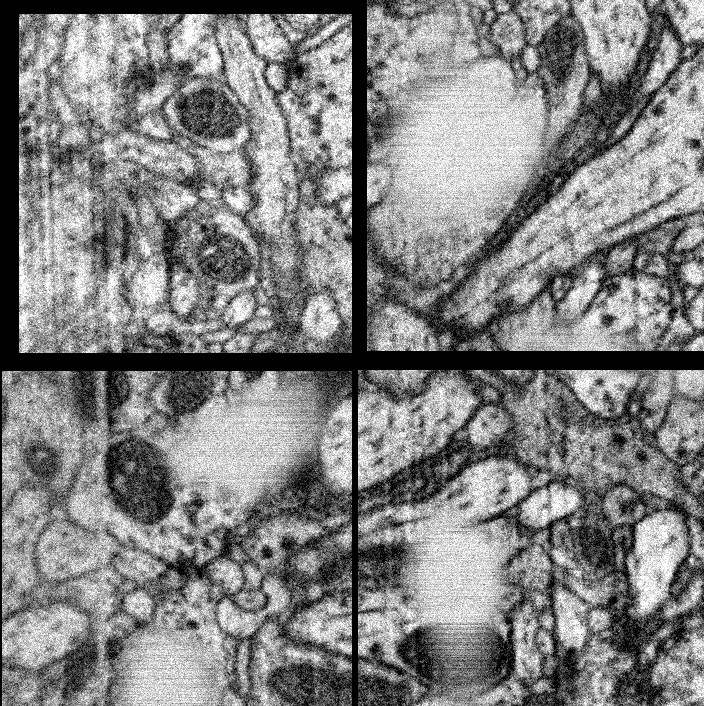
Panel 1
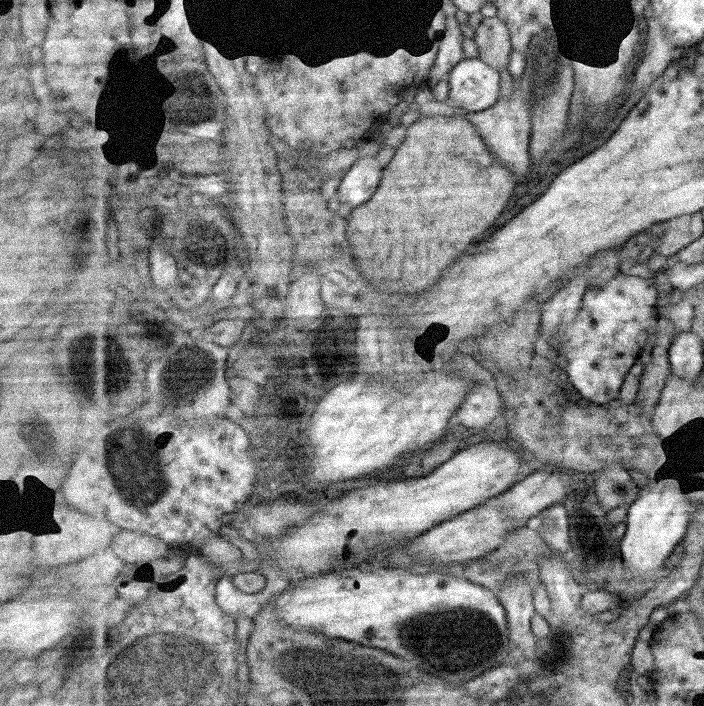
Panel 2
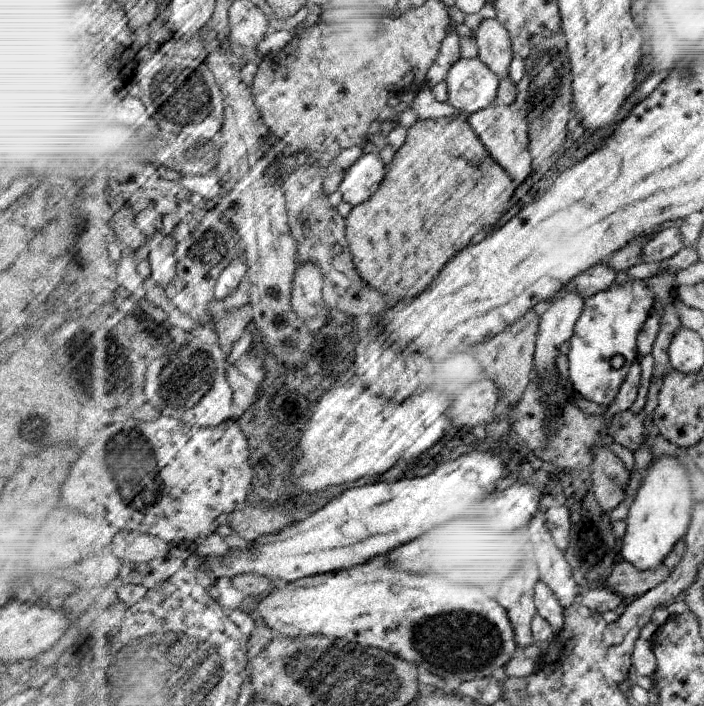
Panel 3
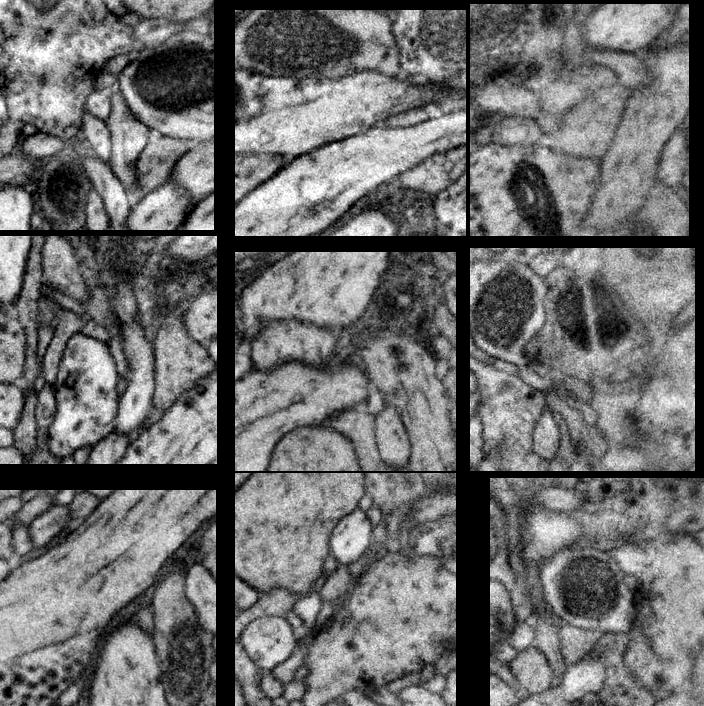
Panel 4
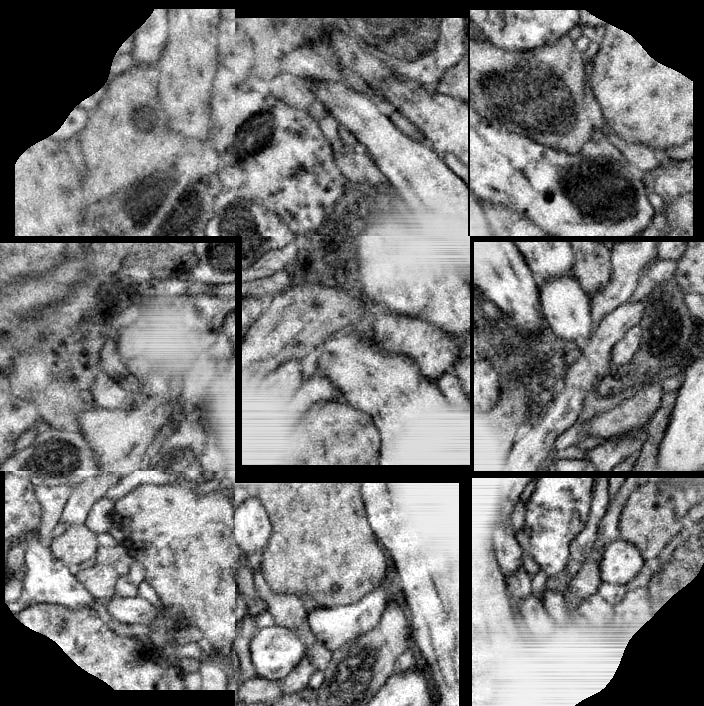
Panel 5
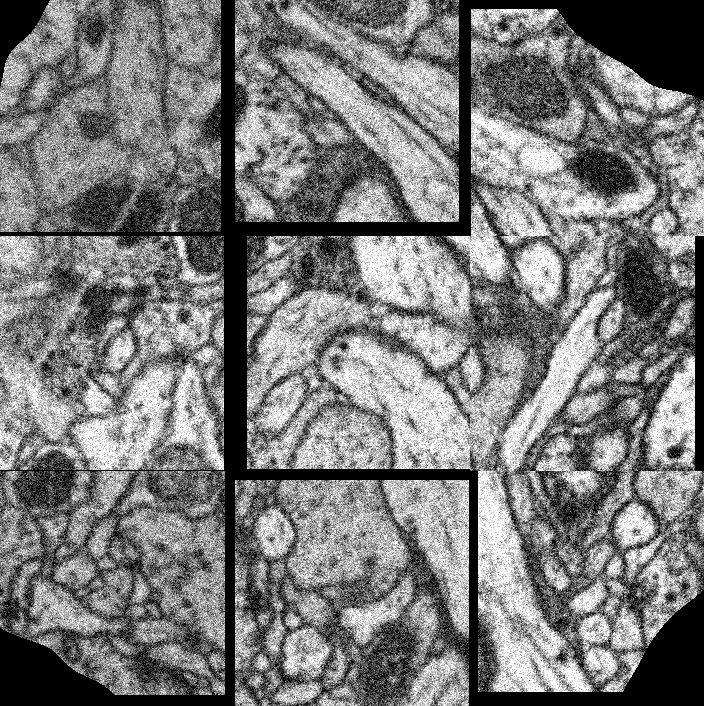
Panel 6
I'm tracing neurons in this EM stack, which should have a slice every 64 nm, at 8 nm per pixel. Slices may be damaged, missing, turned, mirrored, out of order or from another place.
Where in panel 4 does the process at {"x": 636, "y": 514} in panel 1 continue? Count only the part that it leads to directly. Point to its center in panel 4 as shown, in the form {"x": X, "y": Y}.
{"x": 60, "y": 268}

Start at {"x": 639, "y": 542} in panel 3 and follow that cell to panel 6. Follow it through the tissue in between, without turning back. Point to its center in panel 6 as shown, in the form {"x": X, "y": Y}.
{"x": 679, "y": 438}

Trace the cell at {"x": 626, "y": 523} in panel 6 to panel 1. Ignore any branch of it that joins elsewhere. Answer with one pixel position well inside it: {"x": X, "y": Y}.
{"x": 690, "y": 375}

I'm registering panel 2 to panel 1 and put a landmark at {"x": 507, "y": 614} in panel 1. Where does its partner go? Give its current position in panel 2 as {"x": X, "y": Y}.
{"x": 502, "y": 597}

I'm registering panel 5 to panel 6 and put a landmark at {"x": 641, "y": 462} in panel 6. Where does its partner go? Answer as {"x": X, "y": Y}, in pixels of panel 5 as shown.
{"x": 644, "y": 491}

